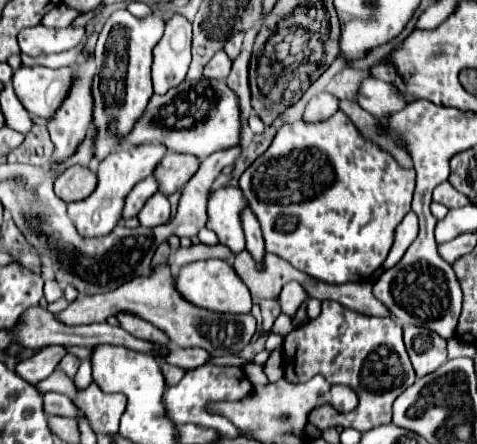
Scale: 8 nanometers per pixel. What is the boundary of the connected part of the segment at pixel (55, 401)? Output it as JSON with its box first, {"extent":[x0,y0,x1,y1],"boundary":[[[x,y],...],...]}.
{"extent":[44,393,86,417],"boundary":[[[44,393],[44,407],[48,415],[62,415],[62,417],[86,417],[82,409],[78,409],[68,397],[58,393]]]}

